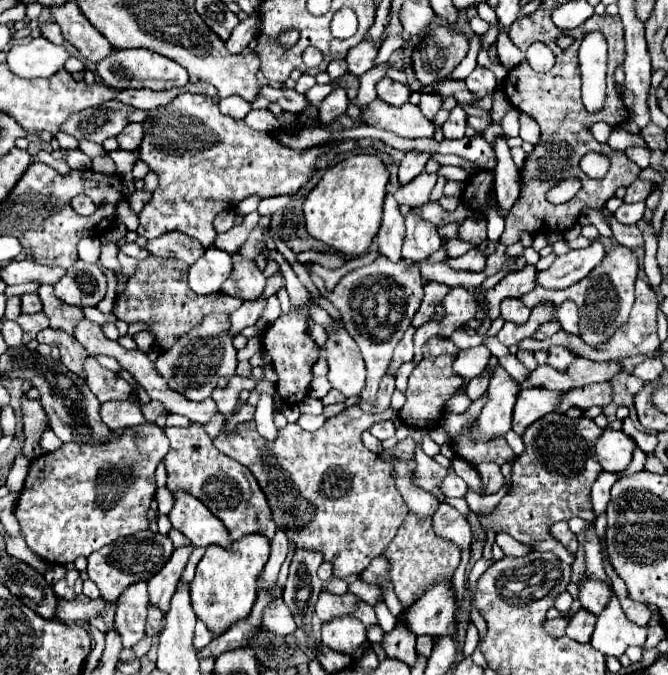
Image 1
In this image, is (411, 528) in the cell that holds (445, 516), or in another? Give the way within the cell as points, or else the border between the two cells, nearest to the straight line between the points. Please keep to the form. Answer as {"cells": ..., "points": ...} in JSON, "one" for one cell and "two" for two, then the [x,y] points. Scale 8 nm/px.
{"cells":"two","points":[[432,517],[433,530],[436,532],[436,535],[455,543],[462,550],[460,565],[456,569],[451,582]]}

